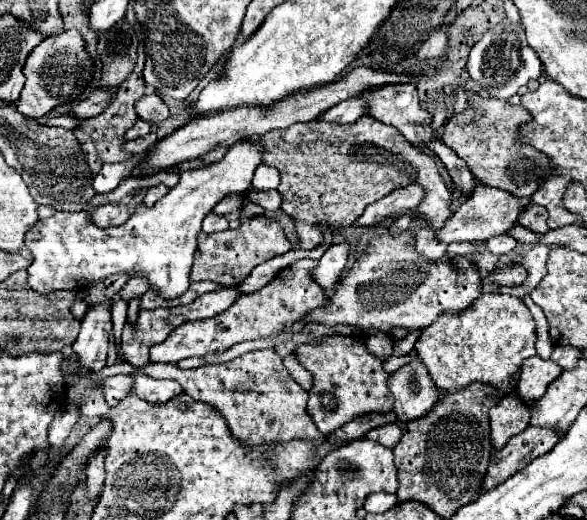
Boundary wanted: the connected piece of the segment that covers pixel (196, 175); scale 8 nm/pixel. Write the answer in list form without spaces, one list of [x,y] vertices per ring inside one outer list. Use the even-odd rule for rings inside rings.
[[[242,139],[234,143],[228,153],[212,165],[184,171],[180,175],[180,181],[176,187],[168,191],[164,199],[160,199],[152,209],[148,209],[144,203],[140,203],[134,211],[134,215],[120,227],[112,229],[100,229],[92,223],[90,215],[86,213],[54,213],[48,219],[40,219],[32,231],[26,235],[26,245],[34,255],[32,265],[28,267],[28,285],[38,293],[52,293],[58,289],[74,289],[74,291],[90,286],[104,277],[110,277],[112,273],[128,273],[130,277],[142,275],[150,281],[152,289],[158,289],[166,299],[182,295],[190,285],[190,269],[194,261],[196,251],[196,237],[202,229],[204,217],[212,211],[212,207],[222,201],[228,195],[240,195],[244,193],[252,183],[254,169],[264,161],[262,147],[252,143],[250,139]],[[87,278],[92,278],[91,283]]]

